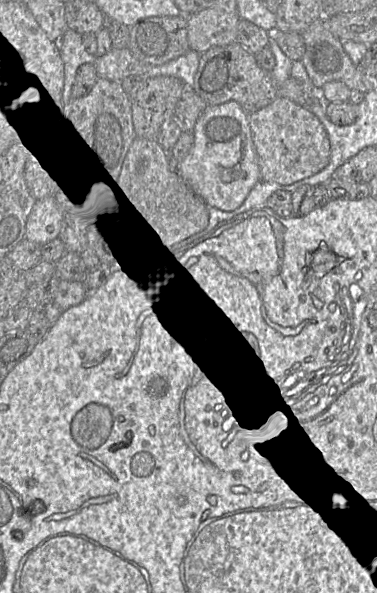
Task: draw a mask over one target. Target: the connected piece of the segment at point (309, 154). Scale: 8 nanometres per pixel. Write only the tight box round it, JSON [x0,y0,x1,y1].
[248,98,330,185]

